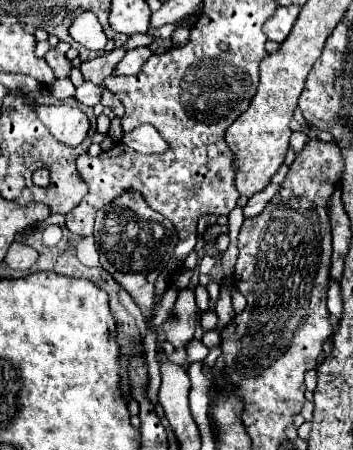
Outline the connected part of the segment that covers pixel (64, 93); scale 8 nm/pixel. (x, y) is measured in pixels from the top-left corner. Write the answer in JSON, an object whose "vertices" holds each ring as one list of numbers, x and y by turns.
{"vertices":[[55,78,49,86,51,94,55,94,55,98,69,98,75,94,75,86,69,78]]}

